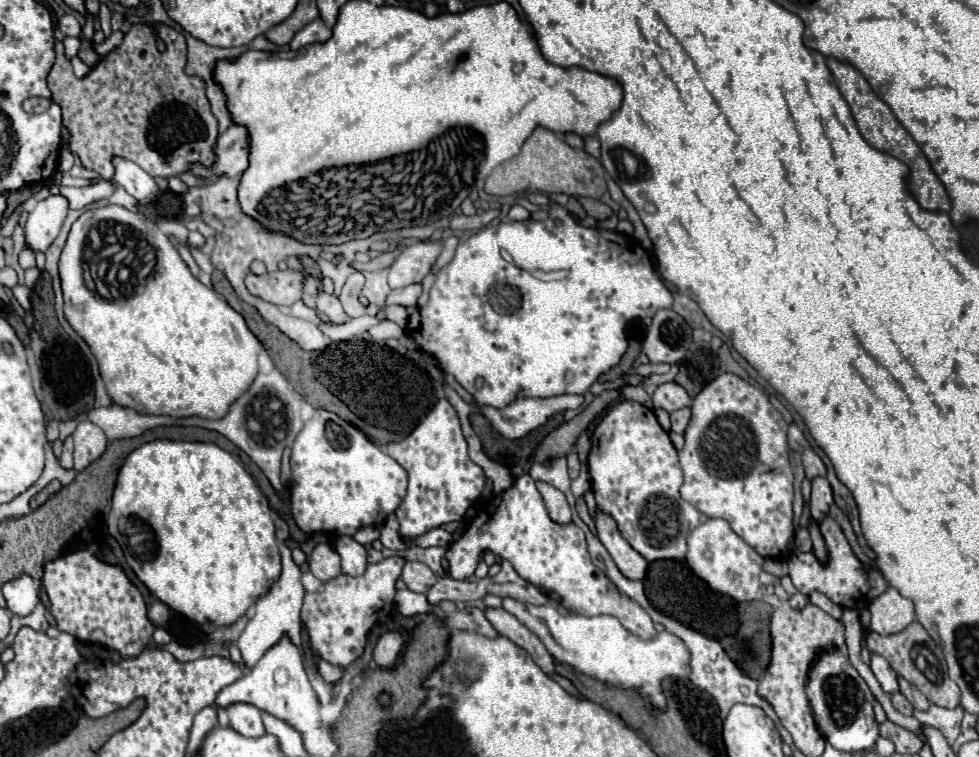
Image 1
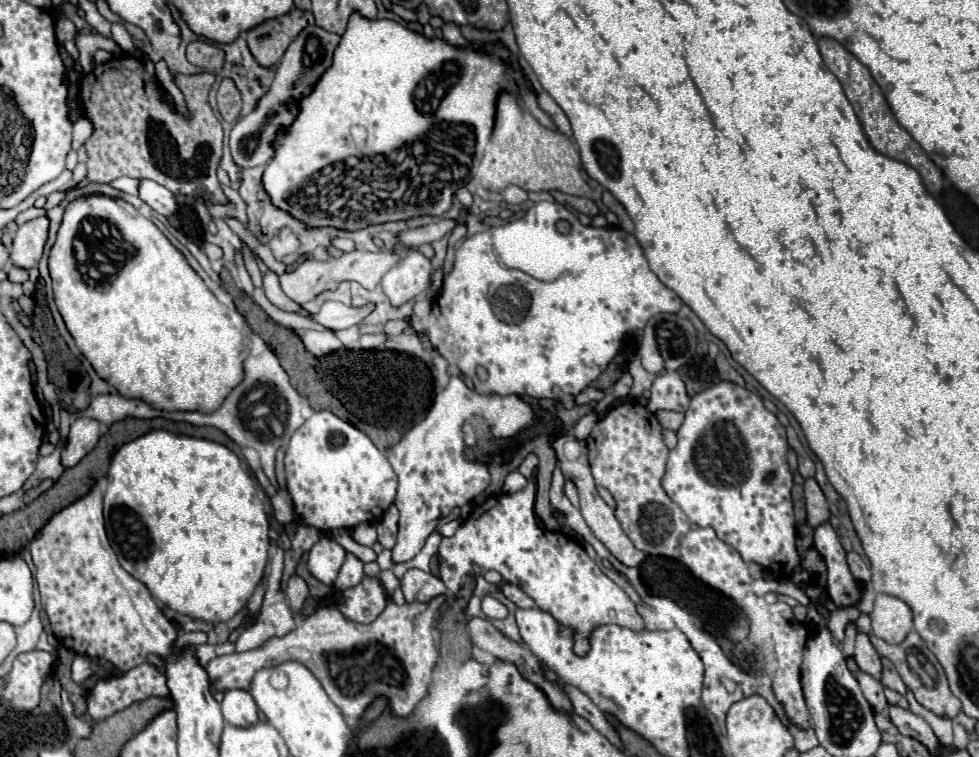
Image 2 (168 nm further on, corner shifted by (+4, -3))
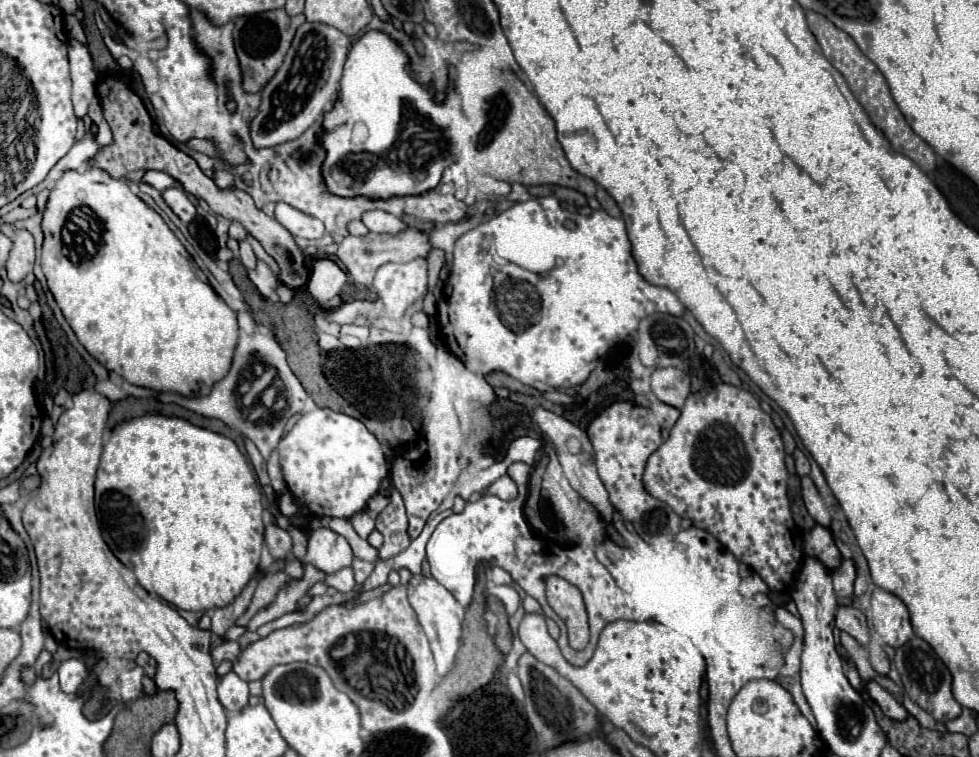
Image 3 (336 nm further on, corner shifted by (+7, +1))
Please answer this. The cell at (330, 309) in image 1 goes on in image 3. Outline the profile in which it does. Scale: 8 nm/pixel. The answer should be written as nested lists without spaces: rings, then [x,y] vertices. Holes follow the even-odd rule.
[[[239,241],[239,251],[241,251],[241,261],[243,261],[243,265],[245,265],[247,269],[253,269],[257,259],[255,259],[255,253],[253,253],[249,241]]]

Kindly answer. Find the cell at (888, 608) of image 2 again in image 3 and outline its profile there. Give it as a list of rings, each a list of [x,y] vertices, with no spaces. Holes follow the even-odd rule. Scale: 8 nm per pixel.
[[[883,588],[875,589],[871,595],[873,627],[889,647],[897,649],[913,637],[907,609],[901,599]]]

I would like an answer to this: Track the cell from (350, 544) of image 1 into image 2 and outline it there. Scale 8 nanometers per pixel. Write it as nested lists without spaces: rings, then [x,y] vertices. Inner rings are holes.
[[[346,553],[346,559],[344,559],[342,567],[340,567],[340,573],[336,577],[334,589],[336,591],[344,591],[344,589],[350,589],[350,587],[358,585],[362,581],[362,577],[364,577],[362,567],[364,567],[364,563],[356,555]]]

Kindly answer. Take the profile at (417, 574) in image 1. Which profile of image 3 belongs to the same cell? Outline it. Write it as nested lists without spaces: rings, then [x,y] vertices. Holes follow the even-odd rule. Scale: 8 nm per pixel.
[[[413,575],[413,579],[409,581],[409,603],[417,613],[417,619],[431,643],[431,651],[435,657],[435,665],[437,665],[437,673],[441,677],[445,677],[453,665],[455,665],[455,657],[459,653],[461,647],[461,627],[463,627],[463,619],[465,619],[465,609],[459,605],[459,601],[443,587],[439,585],[433,577],[423,577],[423,575]]]

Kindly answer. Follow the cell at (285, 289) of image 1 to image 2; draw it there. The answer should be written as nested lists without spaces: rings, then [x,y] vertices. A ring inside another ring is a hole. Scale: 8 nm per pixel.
[[[354,251],[354,253],[344,253],[340,259],[328,259],[324,263],[314,261],[314,259],[306,259],[294,271],[286,271],[284,275],[280,275],[280,287],[296,303],[306,303],[326,289],[336,289],[336,285],[340,281],[346,281],[346,279],[358,281],[366,289],[374,289],[380,283],[380,279],[384,277],[384,273],[388,269],[392,269],[398,261],[400,261],[400,257],[396,253],[390,253],[390,251],[378,251],[378,253]]]

